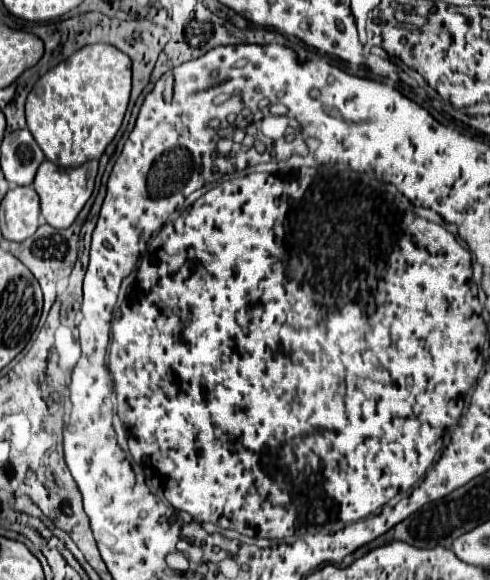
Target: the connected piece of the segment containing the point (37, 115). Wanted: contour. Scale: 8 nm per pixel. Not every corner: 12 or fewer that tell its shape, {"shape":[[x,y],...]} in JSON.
{"shape":[[90,44],[30,90],[26,122],[62,168],[122,126],[130,58]]}

